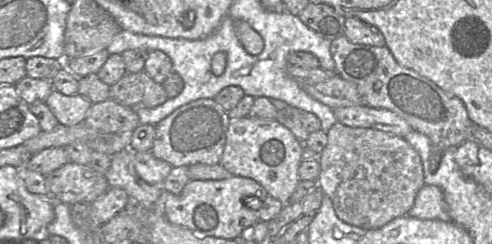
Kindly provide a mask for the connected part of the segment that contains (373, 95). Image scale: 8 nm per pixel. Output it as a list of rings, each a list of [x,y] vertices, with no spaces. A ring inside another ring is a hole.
[[[342,36],[331,41],[330,52],[335,63],[334,71],[339,77],[356,86],[364,106],[391,111],[404,119],[413,131],[429,138],[434,148],[429,158],[429,171],[431,173],[436,172],[441,155],[445,150],[451,147],[459,147],[465,142],[472,140],[472,122],[468,118],[463,102],[447,94],[433,82],[415,71],[400,66],[386,46],[377,47],[354,44],[345,36]]]

